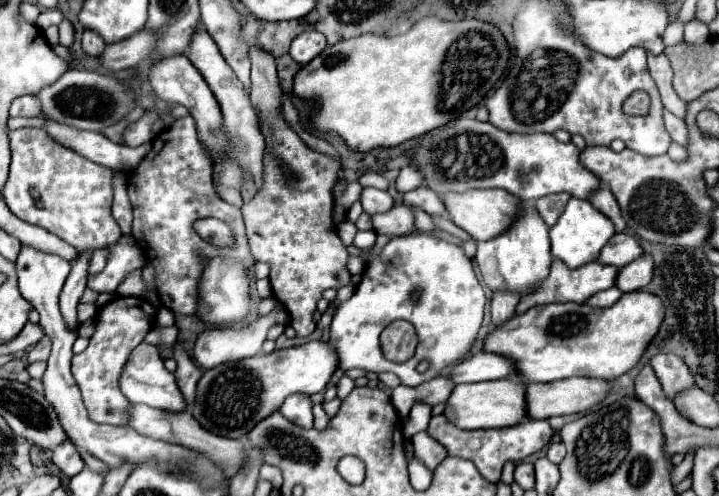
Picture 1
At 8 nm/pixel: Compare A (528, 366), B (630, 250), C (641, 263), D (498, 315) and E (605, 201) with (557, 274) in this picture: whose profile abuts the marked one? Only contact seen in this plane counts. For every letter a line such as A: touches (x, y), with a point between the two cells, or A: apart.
A: touches (550, 303)
B: touches (608, 264)
C: touches (616, 276)
D: touches (516, 306)
E: apart

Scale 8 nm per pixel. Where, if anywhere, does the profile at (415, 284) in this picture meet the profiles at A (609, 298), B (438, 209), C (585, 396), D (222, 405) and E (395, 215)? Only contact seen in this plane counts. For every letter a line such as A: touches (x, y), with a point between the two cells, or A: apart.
A: apart
B: apart
C: apart
D: touches (336, 352)
E: touches (403, 235)

